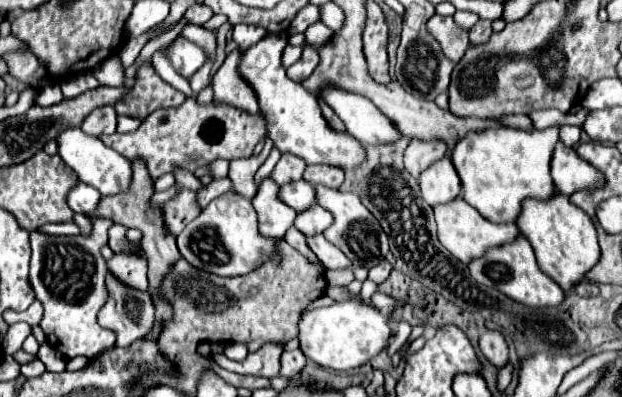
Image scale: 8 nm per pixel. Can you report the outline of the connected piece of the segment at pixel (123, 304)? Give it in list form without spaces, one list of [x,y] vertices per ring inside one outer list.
[[[107,275],[109,299],[99,313],[101,327],[117,333],[117,347],[131,347],[137,339],[151,331],[155,319],[155,305],[149,293],[133,291]]]

